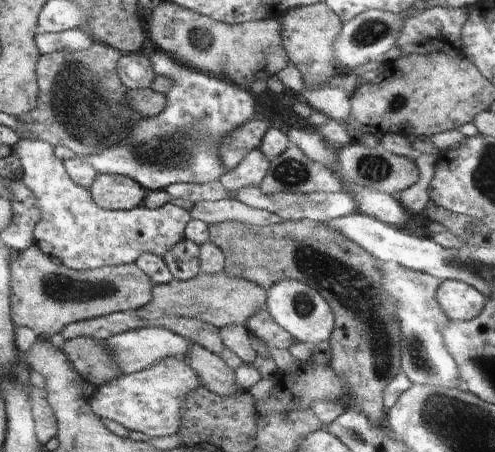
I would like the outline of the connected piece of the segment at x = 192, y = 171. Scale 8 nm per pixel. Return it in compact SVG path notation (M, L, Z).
M157 48L149 54L149 60L155 74L173 80L164 94L167 104L163 112L137 120L129 138L85 159L99 173L127 176L148 191L163 190L177 183L207 184L219 180L226 172L219 160L219 142L247 120L259 116L256 99L248 90L193 70Z

